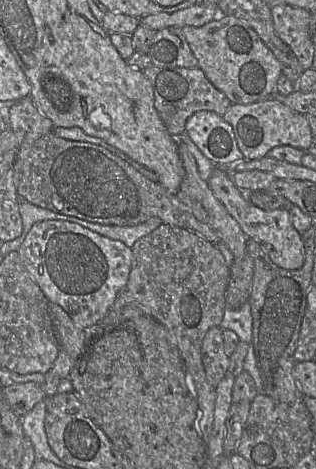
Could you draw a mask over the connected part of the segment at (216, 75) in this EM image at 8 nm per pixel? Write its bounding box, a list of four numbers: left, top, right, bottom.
[181,16,282,104]

